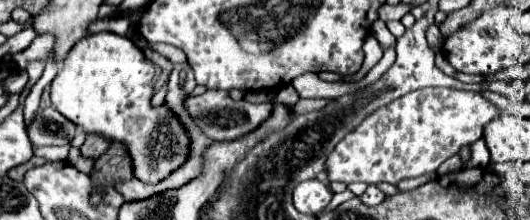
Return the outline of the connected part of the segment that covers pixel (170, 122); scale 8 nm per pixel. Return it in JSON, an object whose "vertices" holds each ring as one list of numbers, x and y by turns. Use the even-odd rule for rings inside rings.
{"vertices":[[96,33,86,35,84,39,80,39,80,43,76,43,76,47,72,47,50,85,52,107,56,107,56,111,60,111,76,127,82,127,86,133,96,133,110,143,122,143,132,159,134,177,146,185,160,183,170,173,180,169,190,157,190,137,178,117,170,111,168,105,150,105,150,99,154,95,154,89,150,87,156,81,156,73,158,67,148,61,128,37,120,37,114,33]]}

